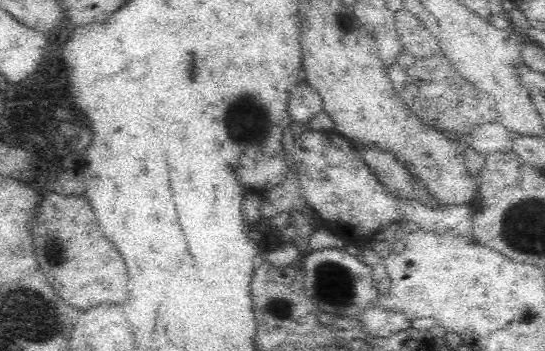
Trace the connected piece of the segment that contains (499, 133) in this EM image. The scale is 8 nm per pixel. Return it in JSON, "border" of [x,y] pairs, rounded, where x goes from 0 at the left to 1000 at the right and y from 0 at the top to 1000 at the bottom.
{"border":[[[914,345],[875,356],[866,382],[862,419],[888,444],[938,425],[945,402],[939,396],[939,376]]]}

